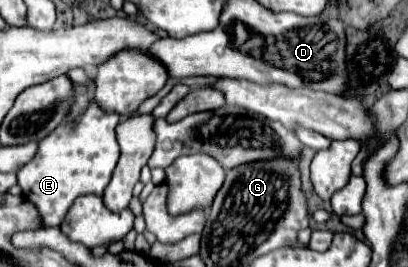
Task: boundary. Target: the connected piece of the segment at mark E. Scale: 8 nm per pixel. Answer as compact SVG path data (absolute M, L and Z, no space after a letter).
M91 102L75 124L57 126L47 138L43 138L35 158L17 172L17 184L39 208L45 226L59 226L77 196L103 194L119 160L119 144L115 140L117 124L119 116L115 112L101 112L101 108Z

